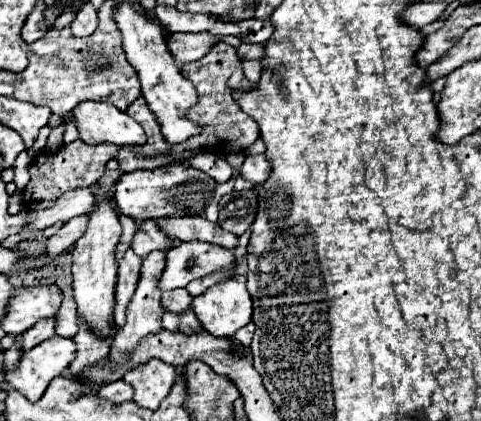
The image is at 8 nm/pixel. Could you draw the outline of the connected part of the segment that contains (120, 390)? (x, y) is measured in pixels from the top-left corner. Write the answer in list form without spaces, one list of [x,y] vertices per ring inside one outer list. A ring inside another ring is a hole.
[[[115,380],[115,382],[109,382],[105,386],[99,388],[97,392],[101,398],[107,398],[115,404],[119,402],[127,402],[127,400],[133,400],[133,390],[131,390],[131,384],[123,382],[123,380]]]

